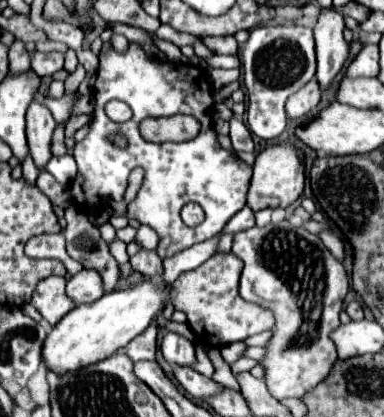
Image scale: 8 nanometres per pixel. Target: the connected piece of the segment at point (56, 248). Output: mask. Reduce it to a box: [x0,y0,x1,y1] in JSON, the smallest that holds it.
[26,234,80,274]

